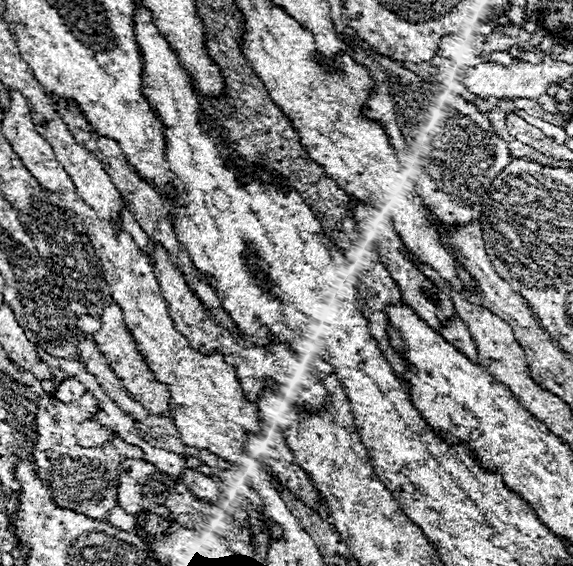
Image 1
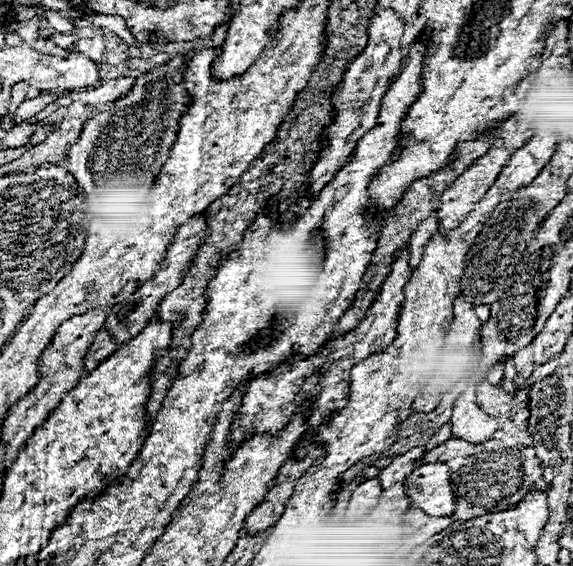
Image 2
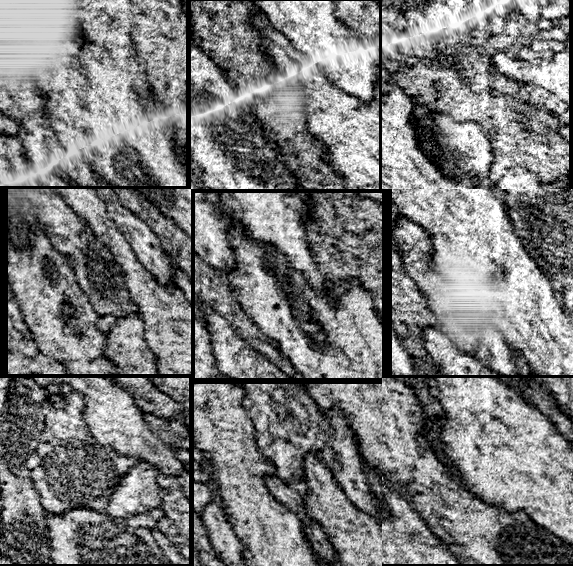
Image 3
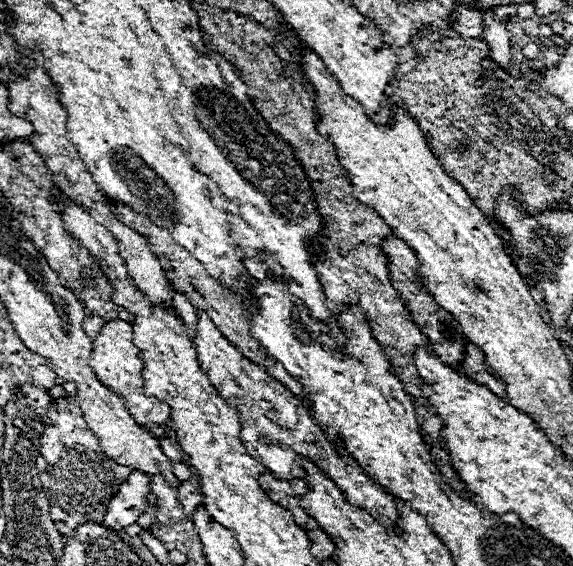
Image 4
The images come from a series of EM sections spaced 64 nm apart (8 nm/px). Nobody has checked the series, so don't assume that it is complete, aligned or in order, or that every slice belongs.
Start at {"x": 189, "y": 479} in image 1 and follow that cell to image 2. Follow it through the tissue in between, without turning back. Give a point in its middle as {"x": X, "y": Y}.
{"x": 363, "y": 499}

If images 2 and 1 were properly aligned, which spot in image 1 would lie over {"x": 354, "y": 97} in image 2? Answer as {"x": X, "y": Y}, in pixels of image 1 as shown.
{"x": 219, "y": 105}

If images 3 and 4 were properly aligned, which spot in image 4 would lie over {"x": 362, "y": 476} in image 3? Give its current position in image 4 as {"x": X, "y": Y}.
{"x": 357, "y": 466}

